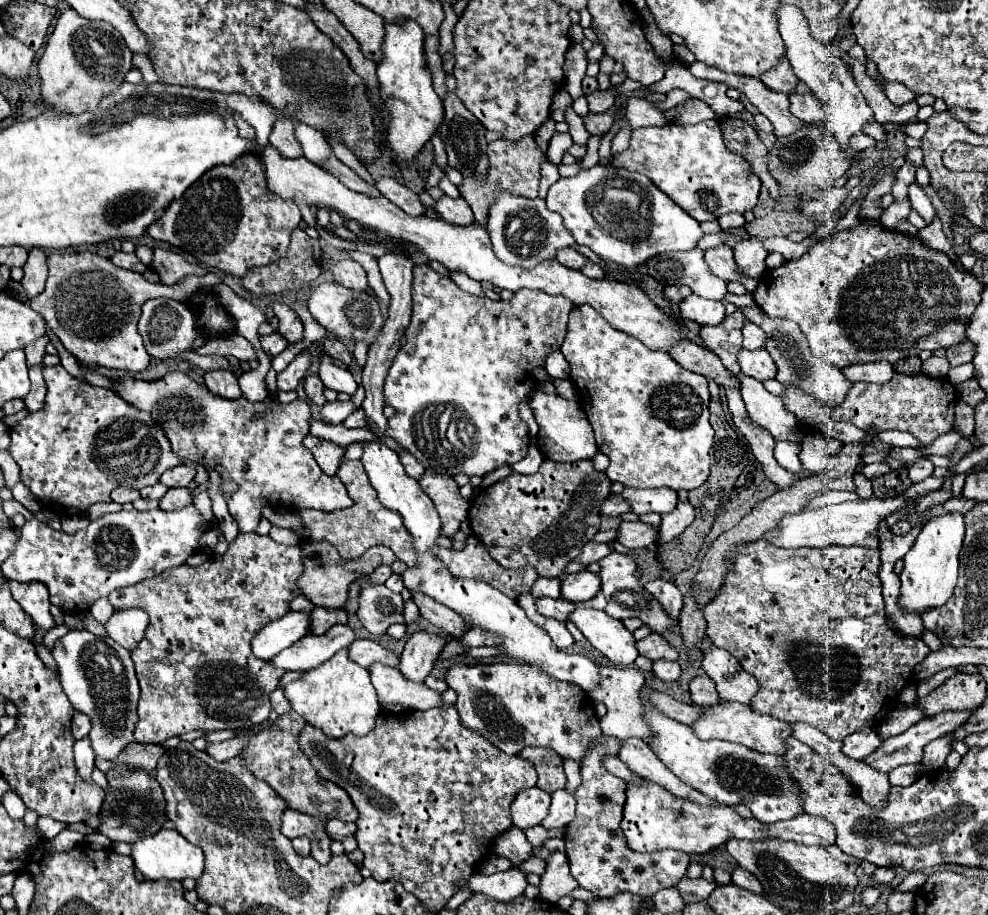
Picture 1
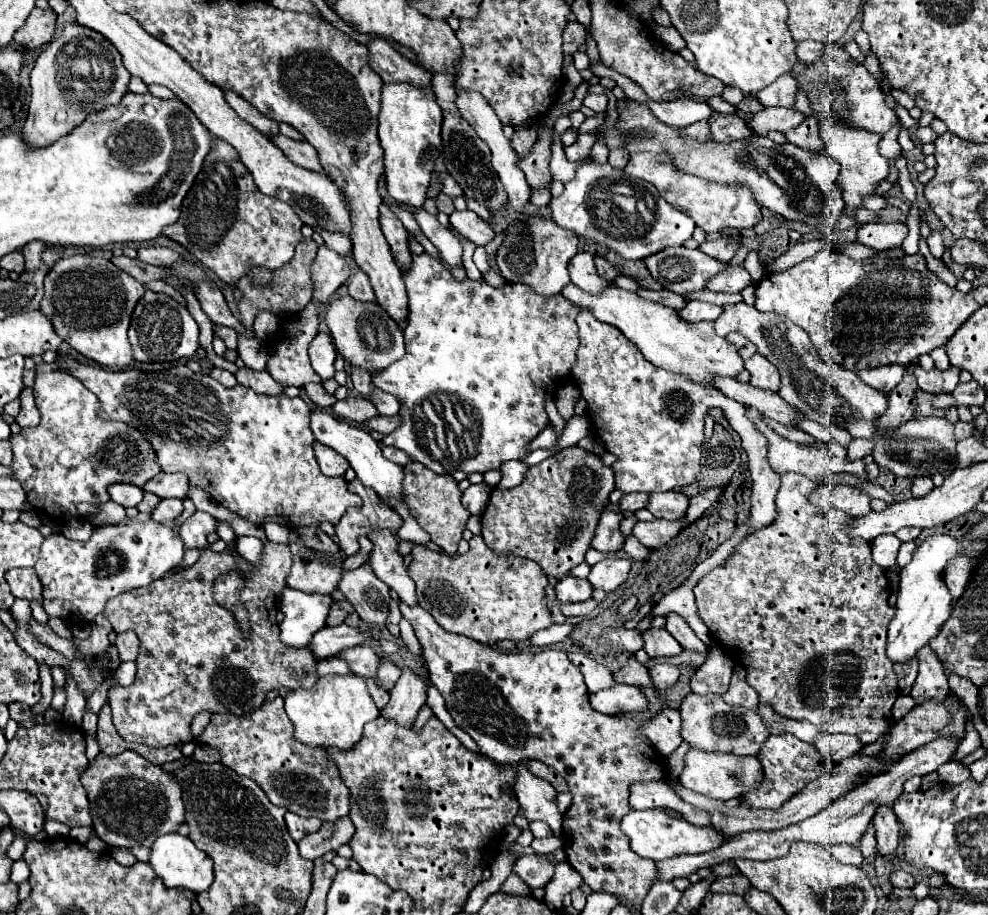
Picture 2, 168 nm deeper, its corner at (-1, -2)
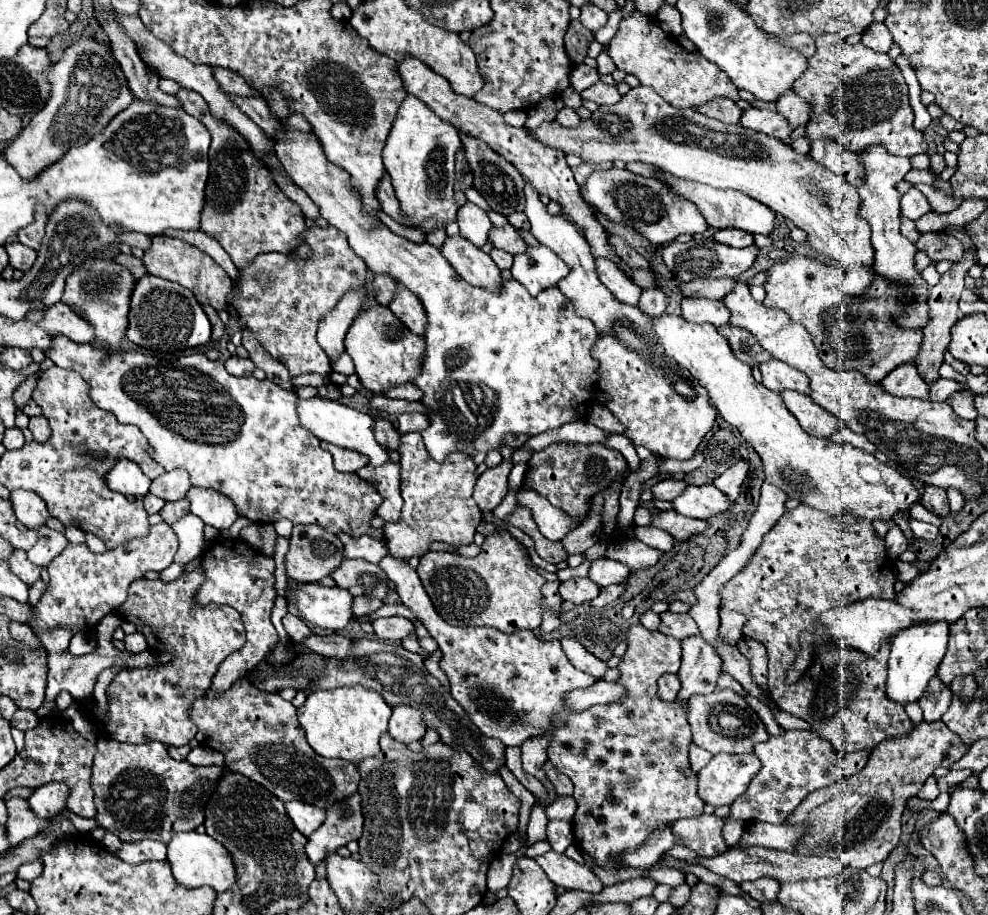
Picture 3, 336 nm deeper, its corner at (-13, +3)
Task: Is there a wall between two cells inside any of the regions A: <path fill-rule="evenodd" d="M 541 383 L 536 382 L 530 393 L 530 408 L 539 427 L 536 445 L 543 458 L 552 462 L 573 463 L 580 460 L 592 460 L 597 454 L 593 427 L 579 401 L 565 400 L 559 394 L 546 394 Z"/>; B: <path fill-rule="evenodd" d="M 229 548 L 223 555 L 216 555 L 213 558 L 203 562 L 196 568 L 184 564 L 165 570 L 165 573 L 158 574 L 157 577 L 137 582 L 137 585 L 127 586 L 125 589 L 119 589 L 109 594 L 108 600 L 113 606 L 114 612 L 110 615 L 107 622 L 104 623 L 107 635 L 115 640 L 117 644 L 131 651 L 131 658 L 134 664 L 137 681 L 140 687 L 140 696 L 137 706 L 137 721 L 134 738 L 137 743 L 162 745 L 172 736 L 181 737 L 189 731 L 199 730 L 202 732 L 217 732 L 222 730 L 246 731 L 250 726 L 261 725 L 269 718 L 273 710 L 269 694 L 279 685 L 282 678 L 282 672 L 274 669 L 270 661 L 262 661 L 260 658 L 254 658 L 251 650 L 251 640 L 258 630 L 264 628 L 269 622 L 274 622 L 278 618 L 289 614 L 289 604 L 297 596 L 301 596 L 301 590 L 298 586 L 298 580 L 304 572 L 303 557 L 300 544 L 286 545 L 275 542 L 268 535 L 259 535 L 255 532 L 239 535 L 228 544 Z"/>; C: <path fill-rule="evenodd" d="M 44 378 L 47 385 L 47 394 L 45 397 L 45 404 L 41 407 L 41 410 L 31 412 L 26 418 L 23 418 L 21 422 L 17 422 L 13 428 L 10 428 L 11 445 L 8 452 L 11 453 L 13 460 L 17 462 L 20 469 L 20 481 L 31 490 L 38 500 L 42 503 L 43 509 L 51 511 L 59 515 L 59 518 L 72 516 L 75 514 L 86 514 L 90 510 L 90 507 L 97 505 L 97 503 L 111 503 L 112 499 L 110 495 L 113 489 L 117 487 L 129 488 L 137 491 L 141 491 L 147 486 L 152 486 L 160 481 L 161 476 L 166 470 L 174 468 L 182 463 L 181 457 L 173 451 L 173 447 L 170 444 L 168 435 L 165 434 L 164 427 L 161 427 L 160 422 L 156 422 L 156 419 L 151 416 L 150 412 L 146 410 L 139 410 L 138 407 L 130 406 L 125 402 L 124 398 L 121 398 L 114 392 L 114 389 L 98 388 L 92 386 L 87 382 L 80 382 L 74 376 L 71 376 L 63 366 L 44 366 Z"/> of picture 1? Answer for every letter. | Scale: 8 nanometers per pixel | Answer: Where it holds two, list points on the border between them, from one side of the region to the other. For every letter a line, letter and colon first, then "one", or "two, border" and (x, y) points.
A: one
B: two, border (114, 611), (127, 606), (138, 606), (148, 616), (145, 633), (132, 651)
C: one

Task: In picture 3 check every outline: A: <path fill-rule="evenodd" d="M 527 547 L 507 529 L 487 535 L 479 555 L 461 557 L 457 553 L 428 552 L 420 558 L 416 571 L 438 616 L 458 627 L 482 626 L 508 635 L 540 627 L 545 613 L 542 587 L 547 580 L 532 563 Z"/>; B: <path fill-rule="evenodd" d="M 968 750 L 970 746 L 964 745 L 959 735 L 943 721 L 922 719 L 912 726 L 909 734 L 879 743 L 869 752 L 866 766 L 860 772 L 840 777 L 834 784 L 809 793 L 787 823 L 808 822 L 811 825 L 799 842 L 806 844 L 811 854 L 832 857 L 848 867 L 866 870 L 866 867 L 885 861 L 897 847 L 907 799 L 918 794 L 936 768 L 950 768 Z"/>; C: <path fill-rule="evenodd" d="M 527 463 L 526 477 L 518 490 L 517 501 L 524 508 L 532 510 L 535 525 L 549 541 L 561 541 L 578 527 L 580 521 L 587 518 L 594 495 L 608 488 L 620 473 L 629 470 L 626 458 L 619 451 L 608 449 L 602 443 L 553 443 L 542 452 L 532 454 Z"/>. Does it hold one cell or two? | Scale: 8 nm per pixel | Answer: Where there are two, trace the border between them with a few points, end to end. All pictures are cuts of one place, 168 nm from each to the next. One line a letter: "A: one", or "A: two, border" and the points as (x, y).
A: one
B: one
C: two, border (523, 487), (535, 490), (572, 518), (579, 521)

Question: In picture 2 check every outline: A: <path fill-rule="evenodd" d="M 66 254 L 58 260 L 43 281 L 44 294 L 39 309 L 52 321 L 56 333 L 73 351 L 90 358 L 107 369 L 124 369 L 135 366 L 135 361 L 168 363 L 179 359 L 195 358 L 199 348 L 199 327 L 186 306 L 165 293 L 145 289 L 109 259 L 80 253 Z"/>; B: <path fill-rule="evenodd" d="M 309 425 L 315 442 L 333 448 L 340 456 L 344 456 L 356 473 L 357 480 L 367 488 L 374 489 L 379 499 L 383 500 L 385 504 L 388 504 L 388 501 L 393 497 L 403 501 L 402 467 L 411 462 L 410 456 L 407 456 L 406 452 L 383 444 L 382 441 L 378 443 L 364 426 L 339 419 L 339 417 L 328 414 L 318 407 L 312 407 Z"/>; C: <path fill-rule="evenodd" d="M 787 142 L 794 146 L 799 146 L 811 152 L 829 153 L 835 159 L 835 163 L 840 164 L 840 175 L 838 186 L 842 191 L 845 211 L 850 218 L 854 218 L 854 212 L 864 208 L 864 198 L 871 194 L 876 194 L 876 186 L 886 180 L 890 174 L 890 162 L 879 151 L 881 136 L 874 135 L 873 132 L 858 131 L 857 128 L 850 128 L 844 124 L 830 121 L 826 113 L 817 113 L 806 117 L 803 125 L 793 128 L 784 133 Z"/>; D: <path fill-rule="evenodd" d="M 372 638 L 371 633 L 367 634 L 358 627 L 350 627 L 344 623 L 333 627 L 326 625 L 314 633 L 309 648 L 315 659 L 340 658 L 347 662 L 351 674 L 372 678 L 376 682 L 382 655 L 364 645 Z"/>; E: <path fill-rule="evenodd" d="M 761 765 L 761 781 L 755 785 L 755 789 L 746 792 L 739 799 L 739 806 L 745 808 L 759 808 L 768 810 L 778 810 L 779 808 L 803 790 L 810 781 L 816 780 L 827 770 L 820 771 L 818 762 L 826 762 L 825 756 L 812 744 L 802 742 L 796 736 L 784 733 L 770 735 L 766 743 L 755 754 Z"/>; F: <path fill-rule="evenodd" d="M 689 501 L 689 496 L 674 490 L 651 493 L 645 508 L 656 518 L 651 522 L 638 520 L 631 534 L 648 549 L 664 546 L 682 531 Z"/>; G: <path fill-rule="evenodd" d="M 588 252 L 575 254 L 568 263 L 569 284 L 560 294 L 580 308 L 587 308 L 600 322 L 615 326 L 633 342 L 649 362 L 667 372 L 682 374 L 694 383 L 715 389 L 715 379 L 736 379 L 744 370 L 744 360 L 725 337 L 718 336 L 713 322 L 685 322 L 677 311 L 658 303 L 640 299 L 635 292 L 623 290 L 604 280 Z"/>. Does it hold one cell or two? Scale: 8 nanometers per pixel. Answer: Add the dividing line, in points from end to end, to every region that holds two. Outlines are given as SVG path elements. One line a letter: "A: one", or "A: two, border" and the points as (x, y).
A: two, border (146, 289), (131, 311), (129, 326), (126, 332), (130, 351), (135, 360)
B: two, border (379, 443), (378, 447), (381, 453), (387, 459), (402, 466)
C: two, border (816, 114), (820, 123), (820, 135), (828, 151)
D: two, border (363, 645), (358, 644), (346, 647), (341, 649), (335, 656)
E: one
F: two, border (655, 519), (663, 518), (682, 521)
G: two, border (571, 280), (583, 291), (594, 293), (598, 293), (611, 283)

